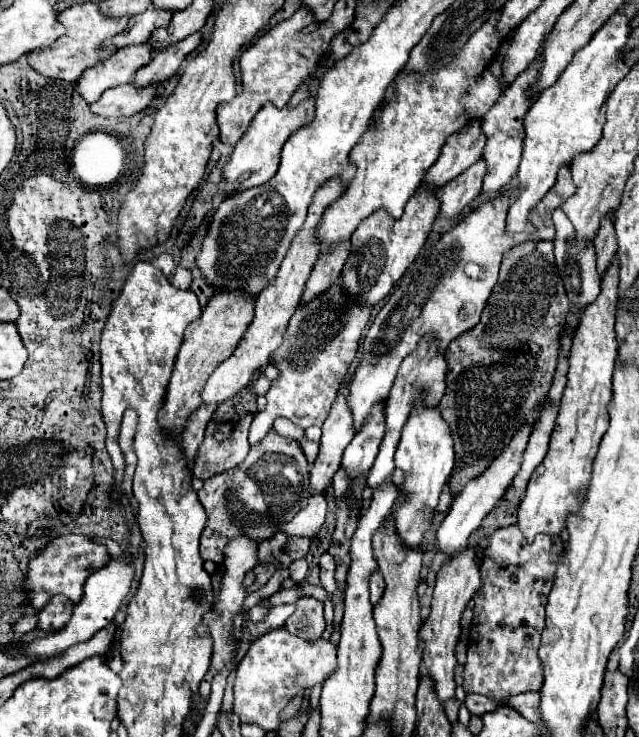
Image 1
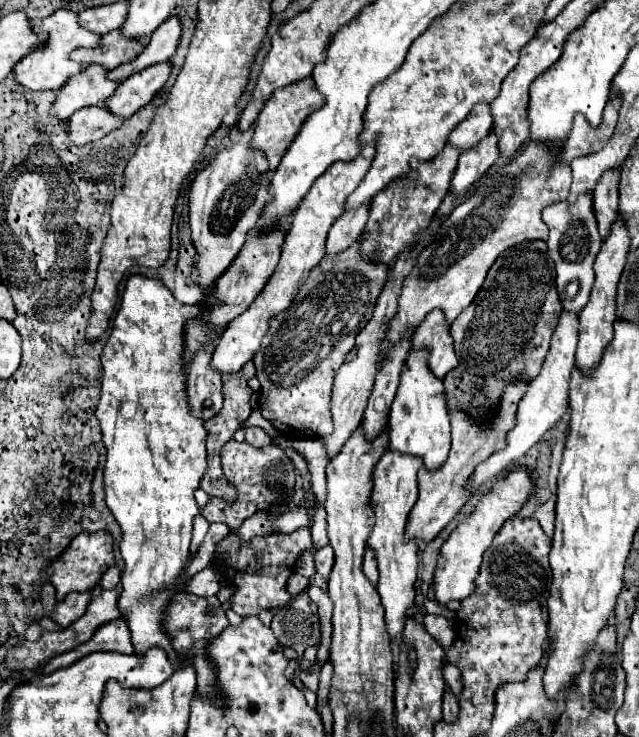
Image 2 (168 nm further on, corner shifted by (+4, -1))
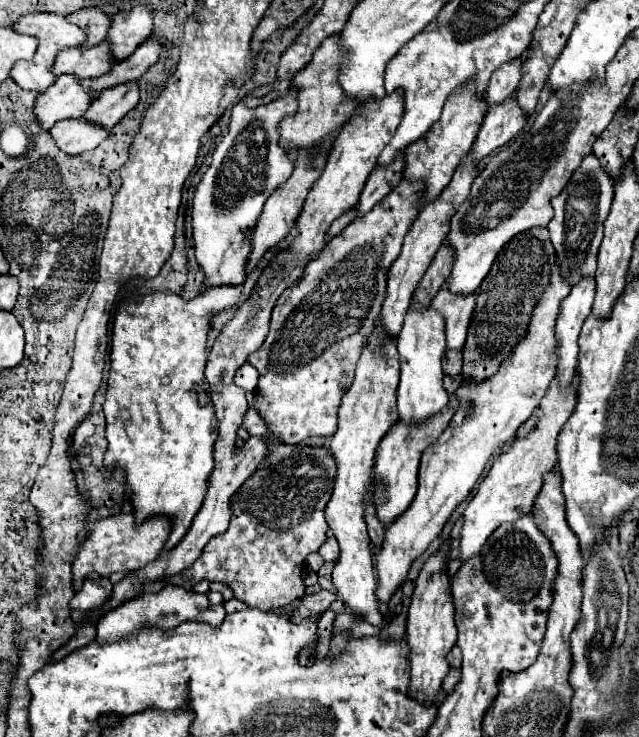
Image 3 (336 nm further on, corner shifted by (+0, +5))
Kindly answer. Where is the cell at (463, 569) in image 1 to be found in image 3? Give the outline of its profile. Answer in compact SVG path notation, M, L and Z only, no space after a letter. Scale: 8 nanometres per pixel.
M551 383L549 391L541 399L541 405L539 405L541 415L539 415L539 423L535 431L529 433L525 439L517 439L515 443L511 443L511 447L495 459L491 471L487 473L475 497L469 501L467 509L463 511L463 525L461 525L461 539L459 539L459 561L461 563L475 557L481 551L481 547L485 545L485 541L489 539L489 535L501 523L517 521L531 511L535 497L541 491L543 475L553 471L557 465L557 453L555 453L557 437L559 437L561 427L573 413L573 407L577 403L575 399L577 399L577 393L573 387L569 387L569 391L561 395L561 391L557 391L557 387L553 387Z

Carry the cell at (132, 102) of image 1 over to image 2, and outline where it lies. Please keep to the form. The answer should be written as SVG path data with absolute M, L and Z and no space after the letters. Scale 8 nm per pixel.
M103 105L85 107L73 113L67 121L67 137L75 147L85 147L87 143L95 143L113 129L121 127L123 119L111 115Z

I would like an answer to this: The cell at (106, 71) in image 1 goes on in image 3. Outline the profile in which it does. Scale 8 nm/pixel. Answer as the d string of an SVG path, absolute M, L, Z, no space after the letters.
M59 75L57 81L37 97L35 117L45 129L51 129L53 123L61 119L81 117L93 103L95 93L81 85L81 79L75 75Z

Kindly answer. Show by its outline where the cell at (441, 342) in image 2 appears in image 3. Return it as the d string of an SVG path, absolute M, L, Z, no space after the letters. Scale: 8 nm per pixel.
M445 287L439 289L439 293L433 297L431 307L443 315L445 319L445 333L447 333L447 349L449 351L461 351L469 327L469 315L473 311L473 299L477 295L469 295L461 299L461 295L453 295L451 291L445 291Z

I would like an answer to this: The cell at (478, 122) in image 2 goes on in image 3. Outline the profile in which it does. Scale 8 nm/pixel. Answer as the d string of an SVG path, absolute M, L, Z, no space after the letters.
M517 59L517 63L509 63L509 67L499 67L493 73L493 79L489 81L489 87L485 91L485 103L491 107L509 99L517 89L519 75L521 75L521 59Z

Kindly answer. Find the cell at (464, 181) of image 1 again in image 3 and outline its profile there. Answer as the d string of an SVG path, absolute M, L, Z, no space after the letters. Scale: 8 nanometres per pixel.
M513 95L505 103L501 103L501 107L493 107L493 111L487 111L471 149L473 161L481 161L495 149L503 147L517 131L521 131L523 125L525 115L521 115L521 107L513 103Z

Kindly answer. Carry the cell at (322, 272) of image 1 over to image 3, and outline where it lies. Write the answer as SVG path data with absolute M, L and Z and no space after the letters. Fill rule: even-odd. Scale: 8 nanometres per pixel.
M401 159L393 163L393 167L387 167L385 171L373 171L361 191L359 203L357 203L357 213L359 217L369 213L387 193L391 193L393 187L397 187L401 181ZM393 185L393 187L391 187Z

